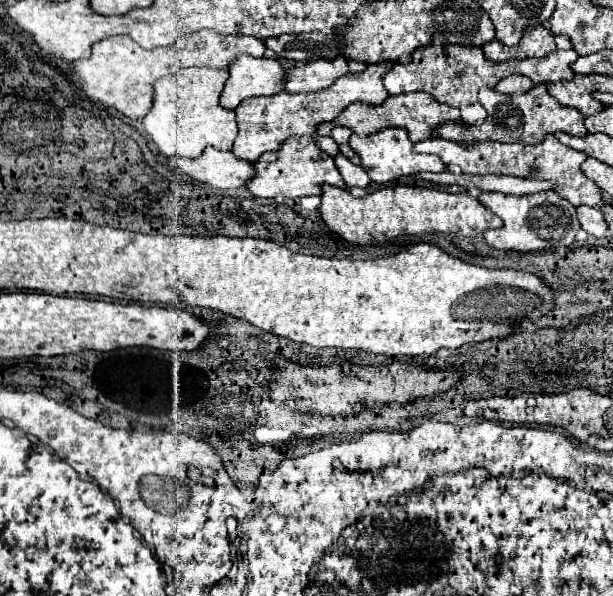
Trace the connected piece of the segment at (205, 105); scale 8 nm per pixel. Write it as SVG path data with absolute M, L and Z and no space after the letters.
M190 67L154 83L154 107L144 117L144 129L164 155L194 159L202 155L208 145L222 151L232 149L232 143L238 135L236 113L220 105L220 95L226 79L228 71Z

